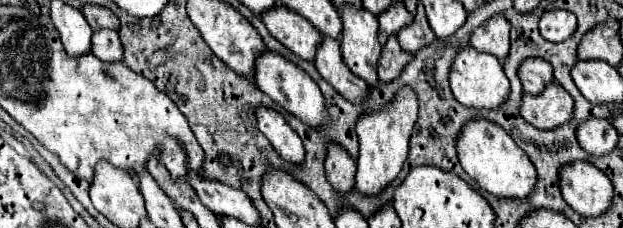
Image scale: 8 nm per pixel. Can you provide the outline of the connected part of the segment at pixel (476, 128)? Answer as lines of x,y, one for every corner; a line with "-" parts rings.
473,120
465,124
463,132
457,138
457,154
469,178
493,196
507,200
527,200
537,186
537,172
533,170
529,156
513,142
513,138
505,130
501,130
493,122

